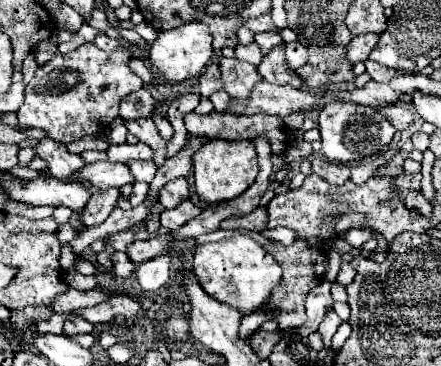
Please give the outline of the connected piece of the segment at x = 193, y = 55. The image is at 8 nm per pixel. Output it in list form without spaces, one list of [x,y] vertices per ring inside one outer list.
[[[186,21],[176,29],[162,31],[150,49],[150,65],[168,81],[186,81],[186,65],[208,65],[212,59],[212,35],[202,21]]]

